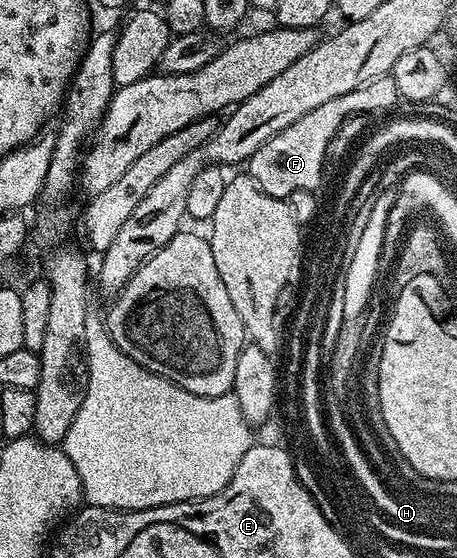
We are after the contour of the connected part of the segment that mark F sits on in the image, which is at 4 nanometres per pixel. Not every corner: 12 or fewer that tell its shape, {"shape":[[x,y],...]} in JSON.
{"shape":[[391,74],[310,109],[270,137],[247,174],[275,199],[315,192],[340,126],[384,111]]}

